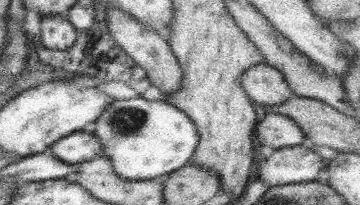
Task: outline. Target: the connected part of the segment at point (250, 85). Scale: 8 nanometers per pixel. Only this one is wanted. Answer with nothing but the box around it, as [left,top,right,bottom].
[240,63,292,105]

